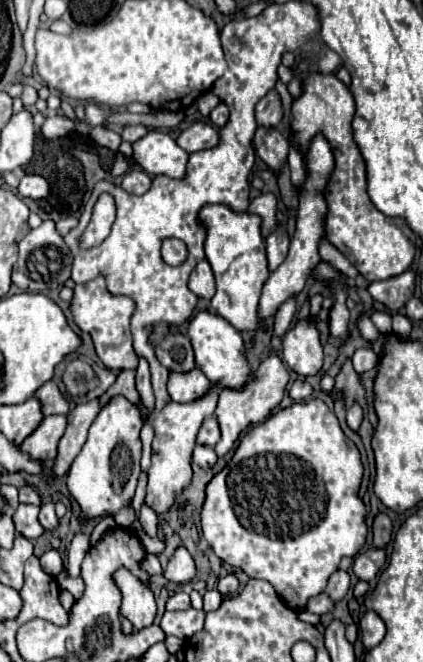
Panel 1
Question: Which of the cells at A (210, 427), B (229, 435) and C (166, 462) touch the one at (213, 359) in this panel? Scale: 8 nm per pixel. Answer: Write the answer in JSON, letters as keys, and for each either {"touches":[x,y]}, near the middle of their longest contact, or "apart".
{"A":"apart","B":{"touches":[241,386]},"C":{"touches":[216,383]}}

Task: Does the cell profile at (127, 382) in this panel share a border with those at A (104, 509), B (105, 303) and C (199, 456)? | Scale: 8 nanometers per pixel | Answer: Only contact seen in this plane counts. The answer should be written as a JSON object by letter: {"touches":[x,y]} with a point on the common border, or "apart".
{"A":{"touches":[126,400]},"B":{"touches":[126,369]},"C":"apart"}

